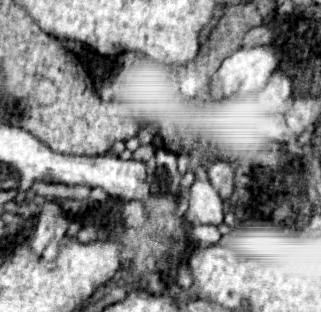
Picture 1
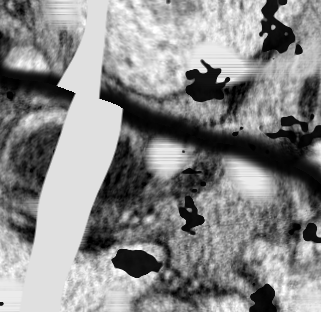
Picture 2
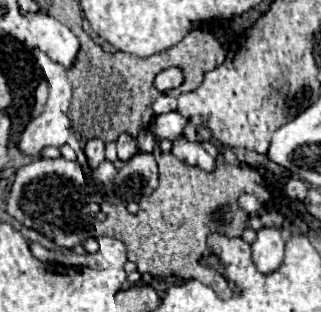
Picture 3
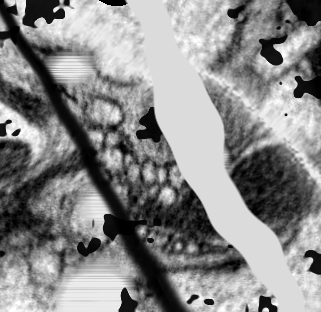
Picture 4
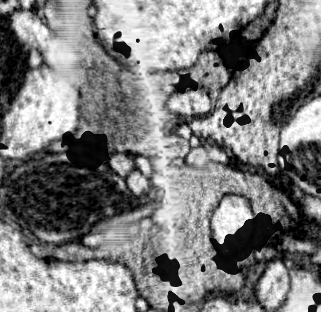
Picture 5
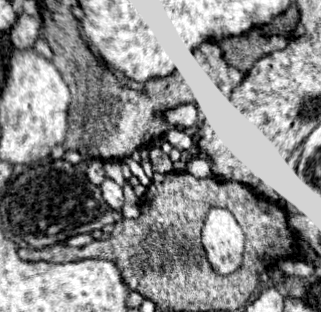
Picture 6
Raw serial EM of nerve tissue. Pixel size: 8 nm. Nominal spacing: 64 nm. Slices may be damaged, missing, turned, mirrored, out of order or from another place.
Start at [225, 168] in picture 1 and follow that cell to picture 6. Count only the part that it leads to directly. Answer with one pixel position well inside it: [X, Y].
[95, 172]

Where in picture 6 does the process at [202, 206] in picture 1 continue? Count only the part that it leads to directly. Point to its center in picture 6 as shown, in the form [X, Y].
[113, 193]

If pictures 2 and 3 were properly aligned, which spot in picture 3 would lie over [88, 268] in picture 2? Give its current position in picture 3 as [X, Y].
[64, 295]

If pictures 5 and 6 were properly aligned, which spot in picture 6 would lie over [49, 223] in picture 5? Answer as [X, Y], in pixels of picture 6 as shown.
[39, 228]

